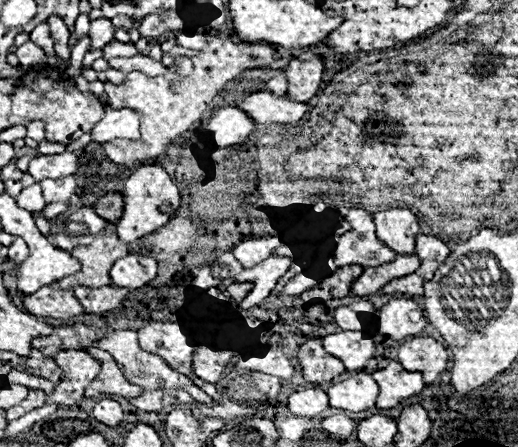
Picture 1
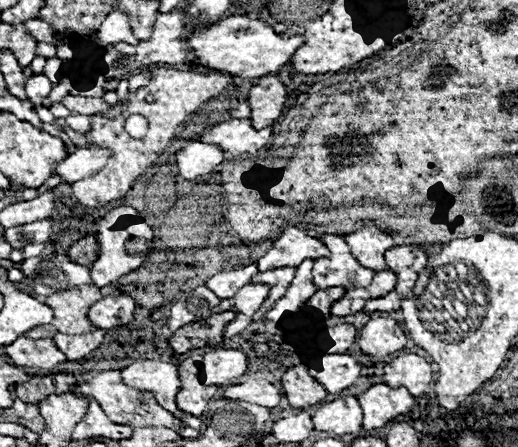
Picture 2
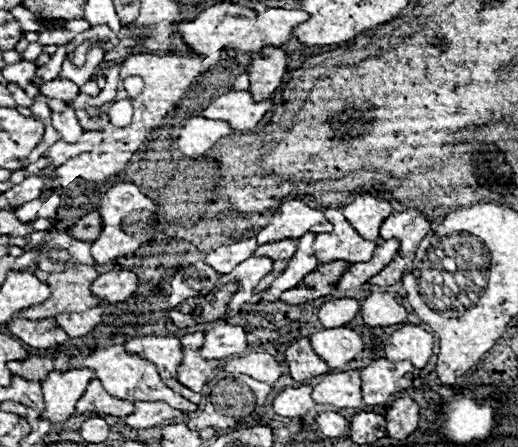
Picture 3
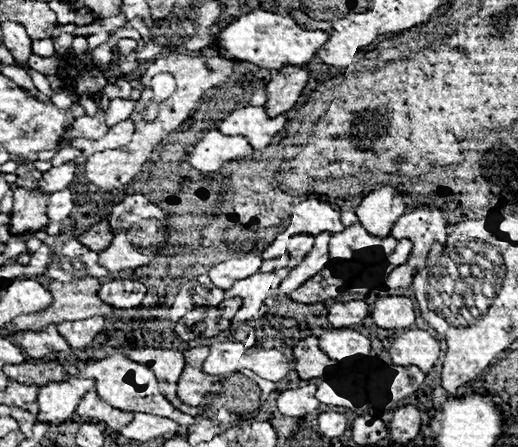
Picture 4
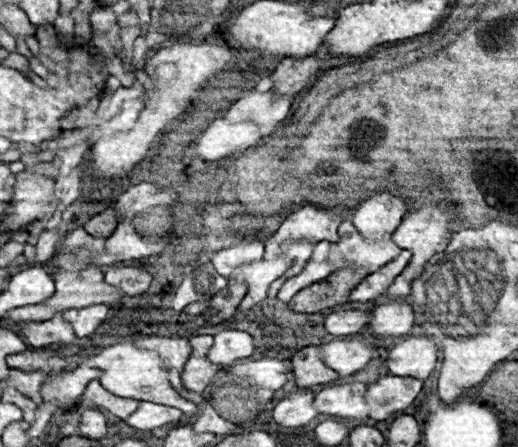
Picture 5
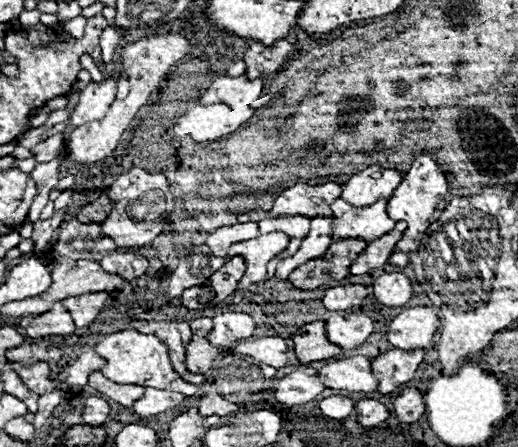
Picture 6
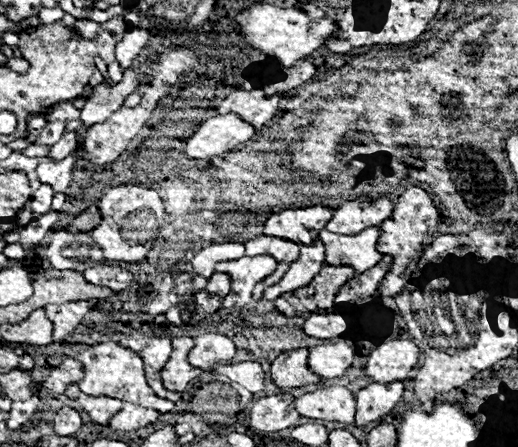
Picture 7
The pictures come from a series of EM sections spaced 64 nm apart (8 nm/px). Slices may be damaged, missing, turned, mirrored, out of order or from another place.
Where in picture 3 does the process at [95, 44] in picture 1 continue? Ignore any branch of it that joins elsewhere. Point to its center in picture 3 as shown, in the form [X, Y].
[35, 50]

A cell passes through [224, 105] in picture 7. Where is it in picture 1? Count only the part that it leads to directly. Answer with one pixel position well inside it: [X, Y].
[262, 107]

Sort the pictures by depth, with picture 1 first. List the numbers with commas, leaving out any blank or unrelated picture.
1, 2, 3, 4, 5, 6, 7

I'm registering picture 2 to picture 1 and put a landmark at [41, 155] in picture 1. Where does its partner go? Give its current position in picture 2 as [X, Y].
[8, 205]

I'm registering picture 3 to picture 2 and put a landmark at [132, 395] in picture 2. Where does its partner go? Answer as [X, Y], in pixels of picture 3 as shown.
[132, 372]

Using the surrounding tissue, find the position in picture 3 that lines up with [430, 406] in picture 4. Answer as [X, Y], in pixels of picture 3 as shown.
[428, 399]

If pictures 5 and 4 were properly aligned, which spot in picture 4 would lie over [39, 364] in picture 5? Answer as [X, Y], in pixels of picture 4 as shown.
[36, 375]

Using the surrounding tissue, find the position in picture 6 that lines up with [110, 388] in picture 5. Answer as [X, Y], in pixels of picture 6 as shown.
[111, 376]

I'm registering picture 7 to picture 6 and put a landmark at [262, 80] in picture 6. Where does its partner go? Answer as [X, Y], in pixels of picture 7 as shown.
[276, 99]

